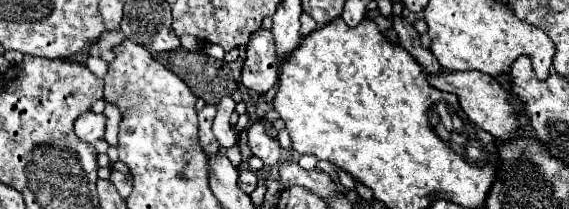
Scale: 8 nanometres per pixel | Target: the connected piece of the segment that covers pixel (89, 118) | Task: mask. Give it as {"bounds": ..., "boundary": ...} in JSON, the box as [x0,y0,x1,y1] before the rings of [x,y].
{"bounds":[74,111,108,153],"boundary":[[[92,111],[82,113],[74,123],[74,133],[80,141],[90,143],[98,153],[108,151],[108,143],[104,141],[104,129],[106,129],[106,117],[96,115]]]}

